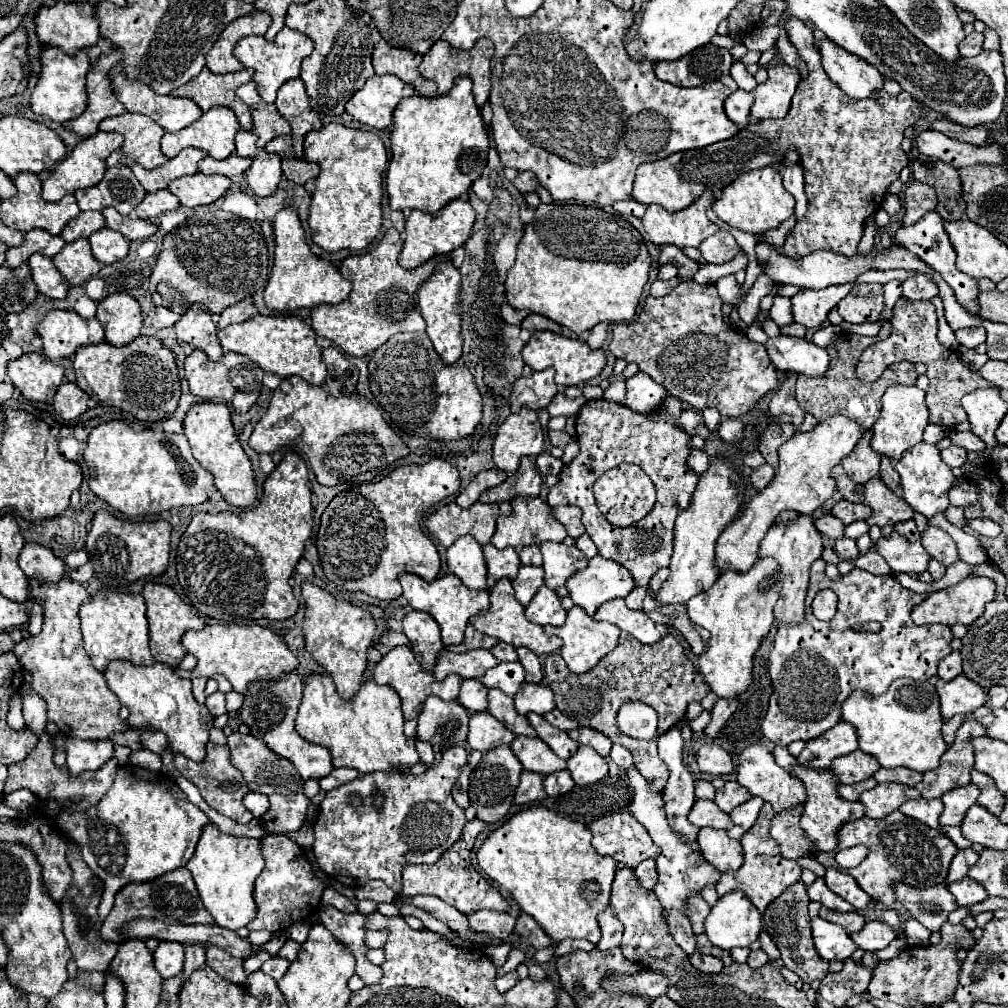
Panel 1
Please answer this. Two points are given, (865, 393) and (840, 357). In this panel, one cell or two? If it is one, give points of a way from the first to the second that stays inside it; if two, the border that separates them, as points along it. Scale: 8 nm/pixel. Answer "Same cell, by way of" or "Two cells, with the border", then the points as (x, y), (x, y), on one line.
Same cell, by way of (843, 381)

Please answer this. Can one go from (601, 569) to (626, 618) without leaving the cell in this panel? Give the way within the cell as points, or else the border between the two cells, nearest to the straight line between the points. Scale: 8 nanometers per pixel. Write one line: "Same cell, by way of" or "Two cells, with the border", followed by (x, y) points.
Two cells, with the border (593, 617), (595, 615), (595, 612), (605, 602), (617, 598), (625, 599)

